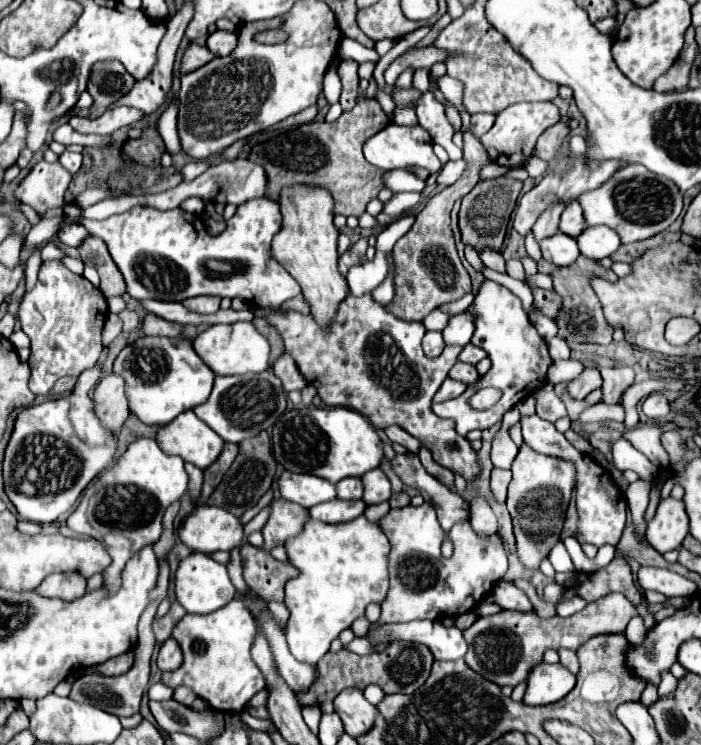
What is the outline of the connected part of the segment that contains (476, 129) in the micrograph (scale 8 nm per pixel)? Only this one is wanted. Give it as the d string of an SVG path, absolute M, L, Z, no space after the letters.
M473 114L471 116L471 132L475 138L481 138L495 122L493 114Z

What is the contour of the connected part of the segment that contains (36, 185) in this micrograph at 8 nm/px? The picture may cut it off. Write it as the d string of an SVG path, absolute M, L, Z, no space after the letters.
M45 160L37 162L29 174L15 188L15 198L29 204L39 216L51 208L65 208L65 192L71 182L71 174L61 170L61 164L49 164Z

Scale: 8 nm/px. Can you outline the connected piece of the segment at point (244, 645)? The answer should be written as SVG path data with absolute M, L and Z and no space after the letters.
M239 598L205 616L185 614L171 632L171 638L181 646L183 664L179 670L163 674L163 682L171 688L189 686L213 710L241 712L247 702L265 688L265 678L251 658L255 634L255 618Z

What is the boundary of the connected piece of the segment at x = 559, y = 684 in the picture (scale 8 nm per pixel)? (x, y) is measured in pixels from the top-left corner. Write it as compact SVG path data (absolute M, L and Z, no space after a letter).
M539 662L529 670L527 690L523 702L529 706L543 706L561 700L575 686L575 676L563 664Z

